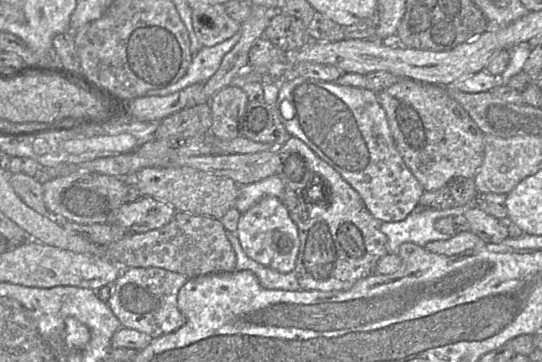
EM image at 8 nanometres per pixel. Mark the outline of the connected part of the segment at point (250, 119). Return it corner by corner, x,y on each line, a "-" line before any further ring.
249,101
240,122
239,136
259,143
282,145
290,136
275,105

